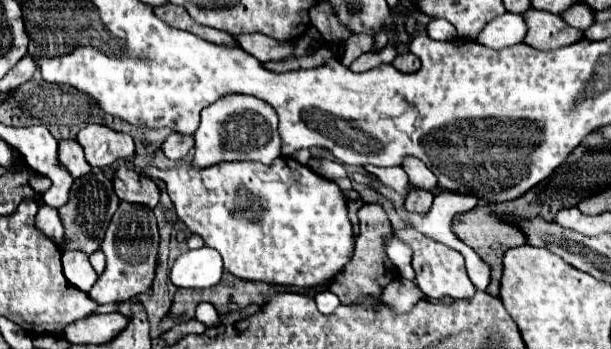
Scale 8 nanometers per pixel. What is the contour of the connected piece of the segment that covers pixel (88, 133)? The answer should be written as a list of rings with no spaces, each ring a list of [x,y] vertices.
[[[90,124],[78,132],[76,140],[82,144],[86,162],[92,168],[110,166],[118,158],[134,156],[134,140],[128,134],[110,130],[108,126]]]

